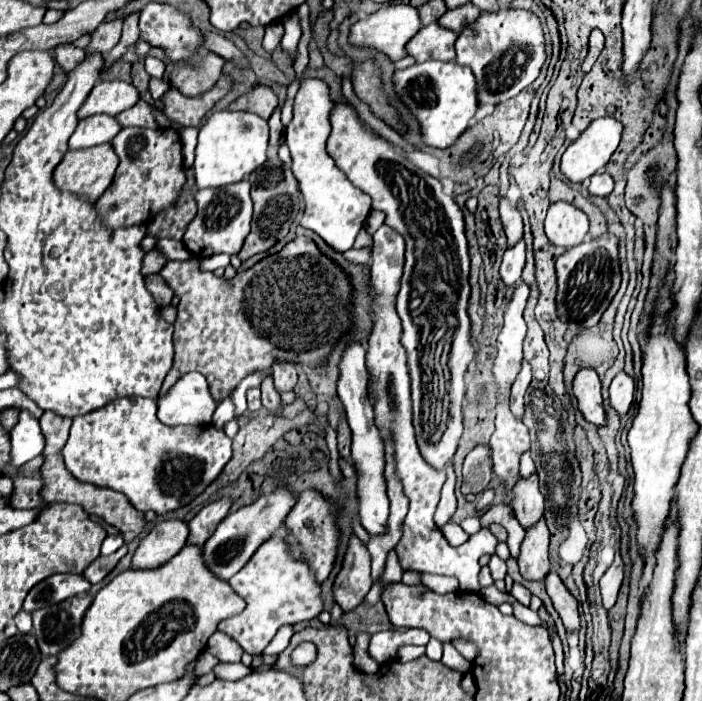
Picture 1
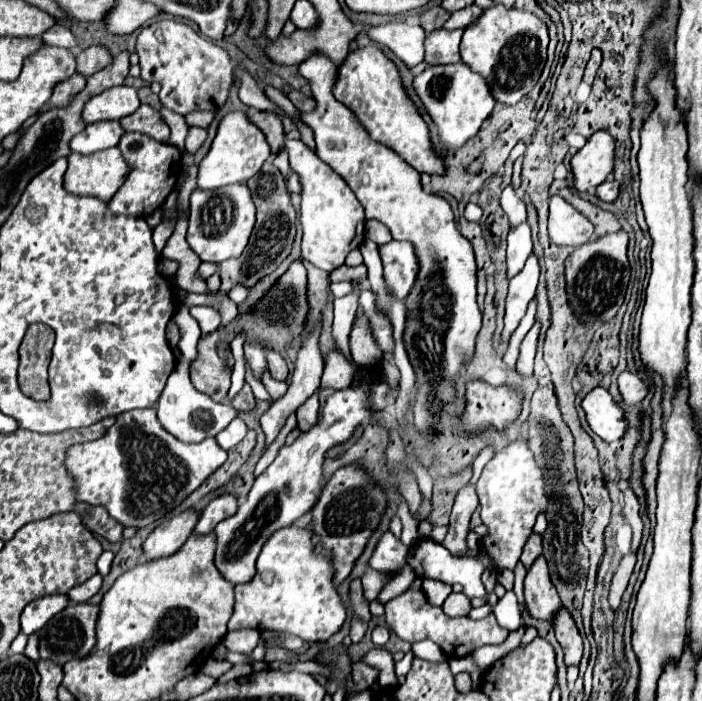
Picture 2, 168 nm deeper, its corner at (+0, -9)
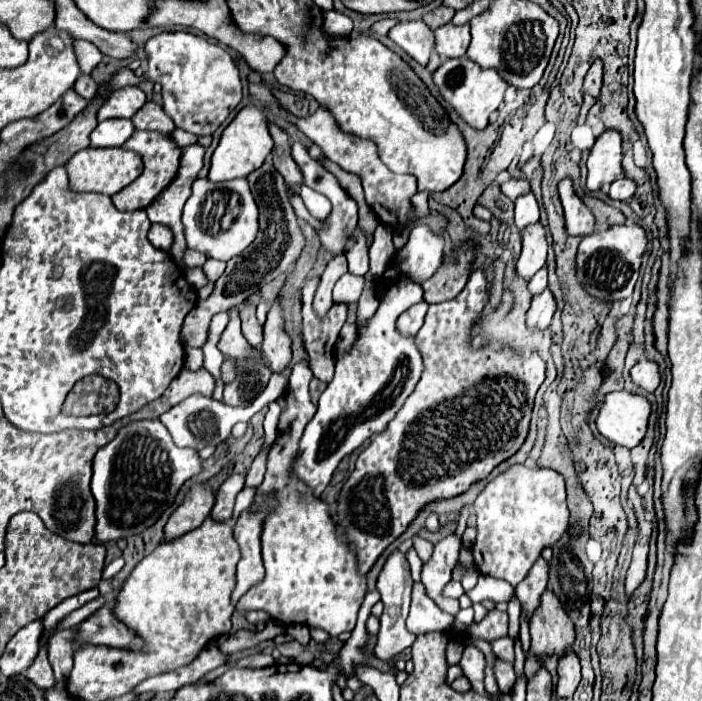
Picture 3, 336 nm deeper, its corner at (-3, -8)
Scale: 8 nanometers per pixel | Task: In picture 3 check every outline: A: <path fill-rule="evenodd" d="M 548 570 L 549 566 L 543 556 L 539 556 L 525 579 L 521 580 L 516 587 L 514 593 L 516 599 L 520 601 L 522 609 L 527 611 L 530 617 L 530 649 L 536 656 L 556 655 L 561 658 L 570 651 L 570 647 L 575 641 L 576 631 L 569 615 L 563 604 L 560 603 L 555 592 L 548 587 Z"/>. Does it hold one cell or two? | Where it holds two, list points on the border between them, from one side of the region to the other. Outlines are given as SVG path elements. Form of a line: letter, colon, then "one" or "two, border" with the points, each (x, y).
A: two, border (547, 587), (542, 591), (537, 606), (529, 616)

